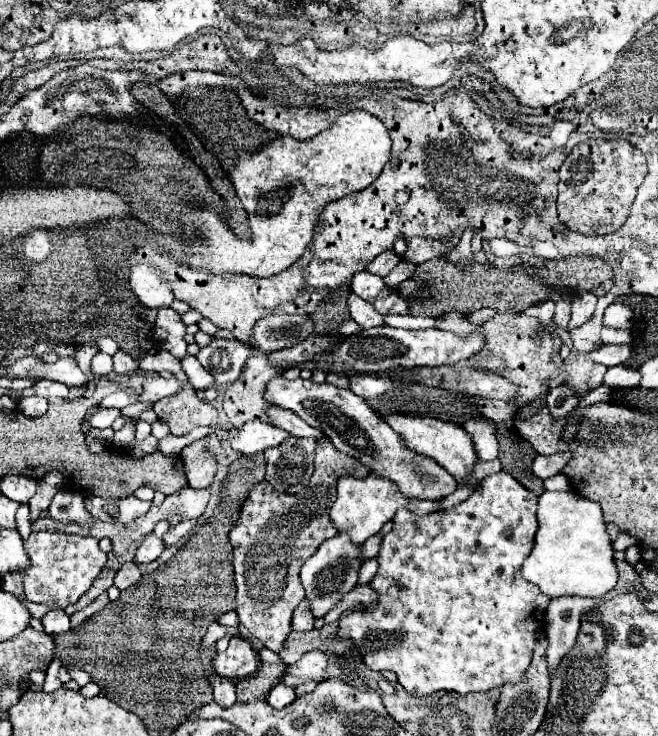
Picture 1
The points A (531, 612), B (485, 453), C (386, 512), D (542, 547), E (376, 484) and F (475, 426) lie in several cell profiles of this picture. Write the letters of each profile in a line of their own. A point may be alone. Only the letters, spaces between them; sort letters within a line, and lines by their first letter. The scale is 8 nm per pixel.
A
B F
C E
D

